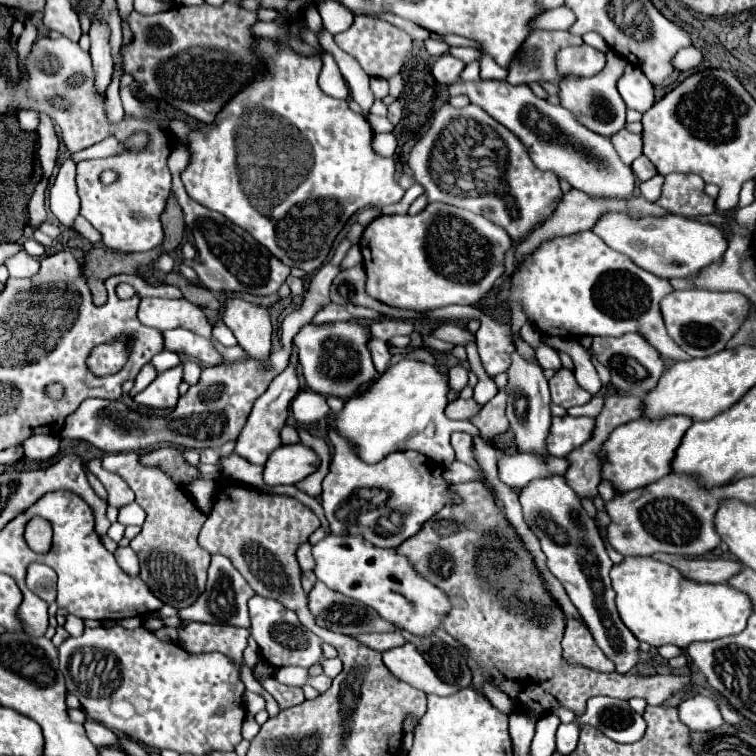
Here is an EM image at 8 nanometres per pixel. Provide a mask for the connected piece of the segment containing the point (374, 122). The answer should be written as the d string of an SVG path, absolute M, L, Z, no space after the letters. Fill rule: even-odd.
M369 114L367 120L375 133L391 132L395 127L387 117L377 117L377 115Z

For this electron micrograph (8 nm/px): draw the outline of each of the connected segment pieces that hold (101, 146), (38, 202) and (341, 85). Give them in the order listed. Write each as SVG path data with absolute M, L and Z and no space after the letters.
M109 136L106 139L104 139L103 142L95 144L95 146L91 146L85 150L74 153L73 158L75 158L77 162L81 162L87 159L117 155L126 150L142 150L142 149L127 149L124 147L119 147L118 141L115 140L113 136Z
M43 178L35 187L28 202L27 210L31 218L31 226L39 226L43 220L47 219L47 210L45 206L45 193L48 188L48 179Z
M323 54L323 70L319 76L319 86L325 94L333 96L333 98L349 98L349 88L345 78L339 72L337 62L333 60L331 54Z

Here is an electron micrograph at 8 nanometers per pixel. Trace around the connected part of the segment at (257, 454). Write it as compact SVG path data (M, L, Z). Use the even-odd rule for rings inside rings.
M291 354L291 360L289 360L289 366L285 368L285 372L281 372L267 388L267 392L263 396L257 398L251 414L249 414L249 420L247 424L243 426L237 442L235 442L235 454L245 458L247 462L251 464L265 464L267 462L267 456L281 444L279 442L279 430L283 428L285 424L285 418L287 418L287 406L291 404L291 400L295 398L297 390L299 390L299 380L297 380L297 372L295 372L295 366L297 366L297 356Z

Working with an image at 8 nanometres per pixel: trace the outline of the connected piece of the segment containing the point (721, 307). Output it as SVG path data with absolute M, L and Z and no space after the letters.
M673 290L661 300L661 314L669 336L693 358L705 358L721 352L743 318L747 318L751 304L741 292L713 292L713 290Z

